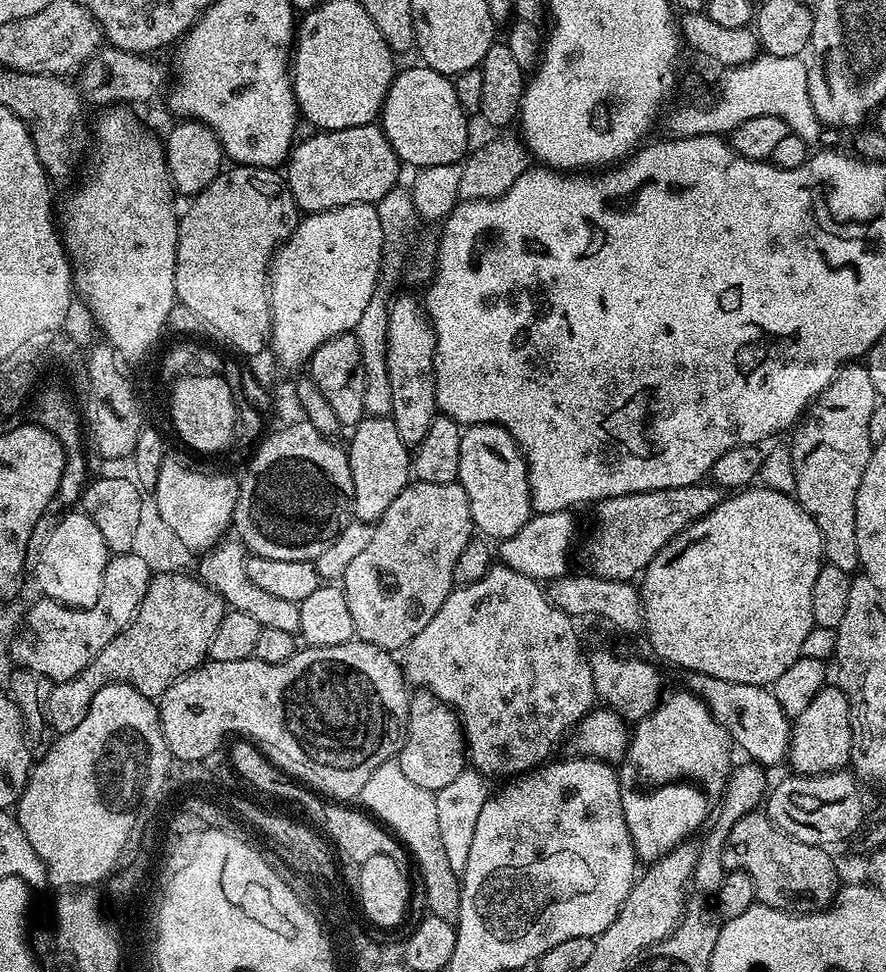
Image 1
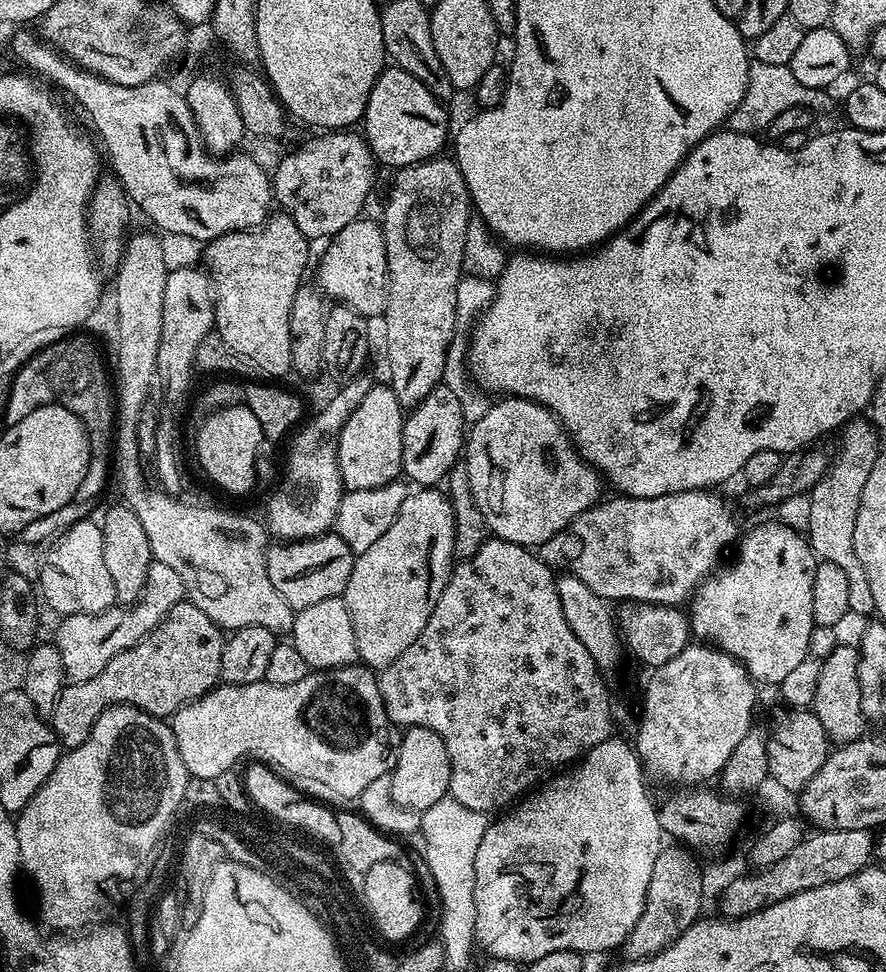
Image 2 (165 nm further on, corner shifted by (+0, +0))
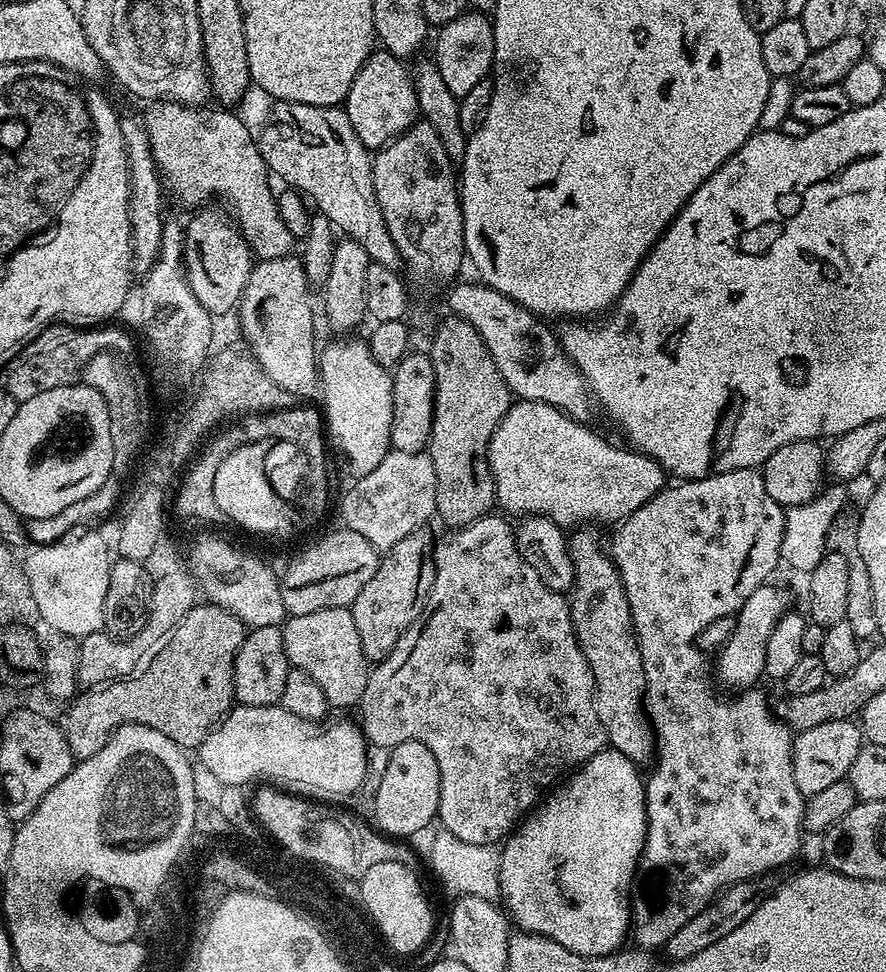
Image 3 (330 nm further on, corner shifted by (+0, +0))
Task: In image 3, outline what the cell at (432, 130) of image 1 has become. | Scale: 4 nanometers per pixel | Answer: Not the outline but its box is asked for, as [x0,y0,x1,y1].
[343,50,418,150]

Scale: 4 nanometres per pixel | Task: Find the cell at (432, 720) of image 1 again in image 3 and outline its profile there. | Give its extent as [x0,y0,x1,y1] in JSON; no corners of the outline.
[371,742,440,838]

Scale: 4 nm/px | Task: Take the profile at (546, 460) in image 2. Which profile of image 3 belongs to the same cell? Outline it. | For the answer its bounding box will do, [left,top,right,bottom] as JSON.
[488,399,666,530]

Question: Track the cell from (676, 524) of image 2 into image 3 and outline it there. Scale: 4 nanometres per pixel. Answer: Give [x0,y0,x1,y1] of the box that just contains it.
[610,468,806,950]

